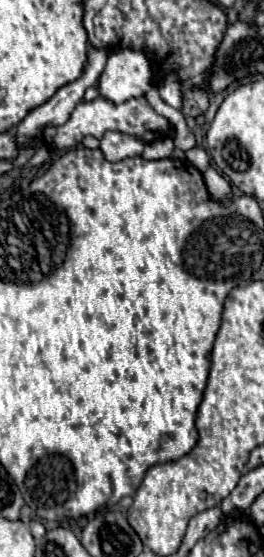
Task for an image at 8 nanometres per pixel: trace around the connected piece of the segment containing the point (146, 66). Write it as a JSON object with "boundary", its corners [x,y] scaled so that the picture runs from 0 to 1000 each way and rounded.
{"boundary":[[[470,86],[432,90],[409,101],[394,133],[379,136],[371,162],[379,172],[432,187],[477,183],[492,172],[530,176],[591,151],[591,136],[568,115],[568,97],[553,86]]]}

